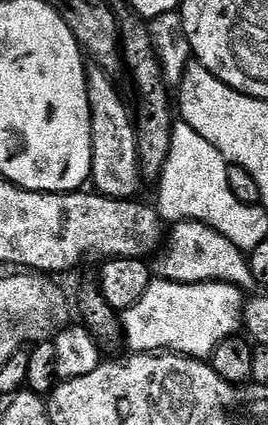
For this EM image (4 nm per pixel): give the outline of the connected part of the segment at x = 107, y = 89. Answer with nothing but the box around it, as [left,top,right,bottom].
[87,65,143,200]

